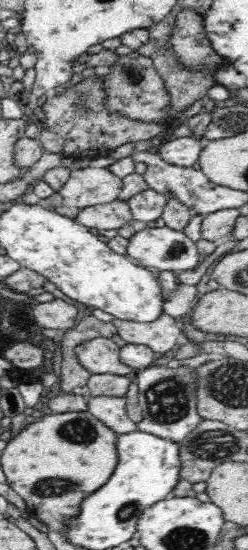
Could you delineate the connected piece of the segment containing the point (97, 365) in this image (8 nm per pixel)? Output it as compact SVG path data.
M110 334L89 338L83 344L77 344L75 357L91 374L113 373L125 376L134 373L131 367L120 361L120 348L111 341Z

